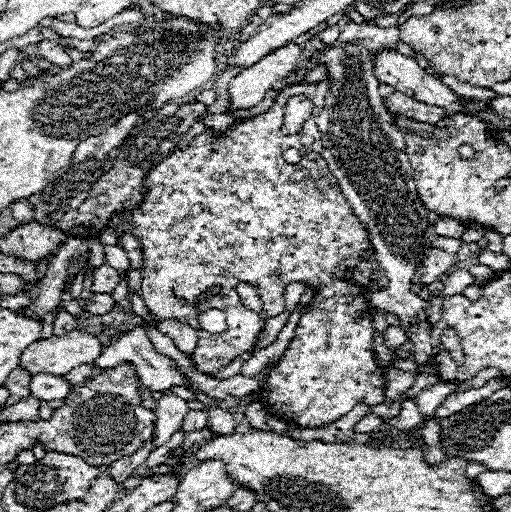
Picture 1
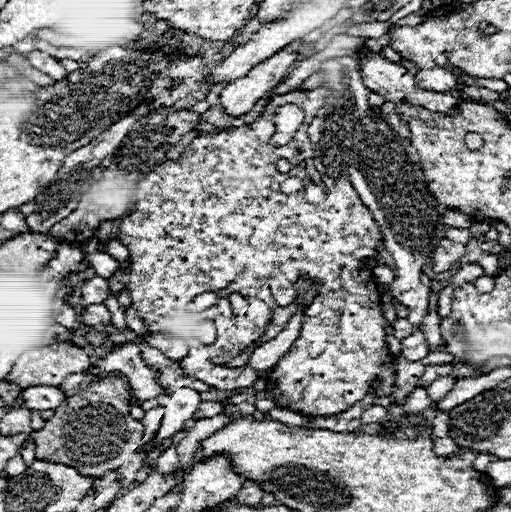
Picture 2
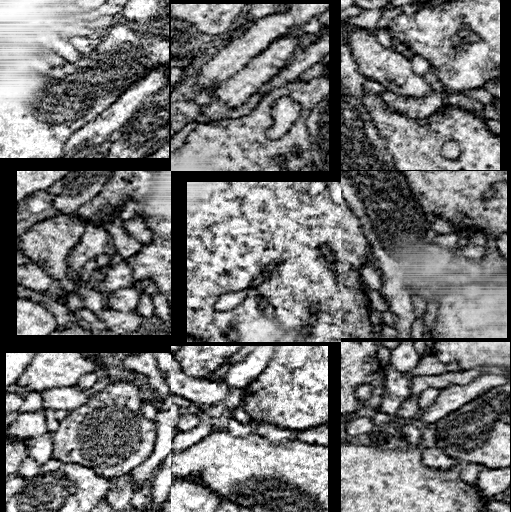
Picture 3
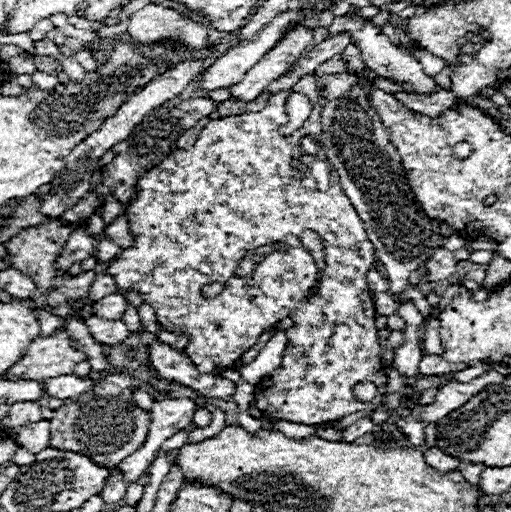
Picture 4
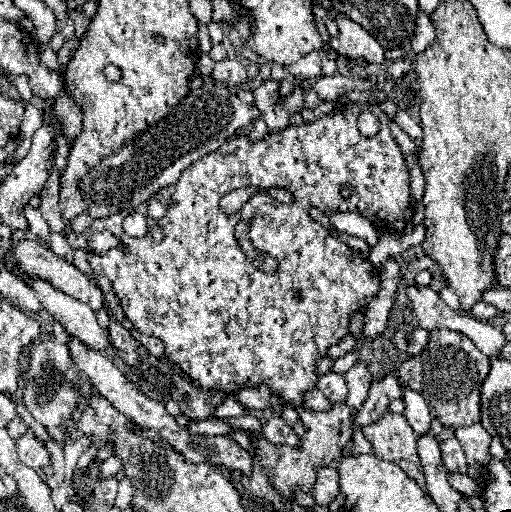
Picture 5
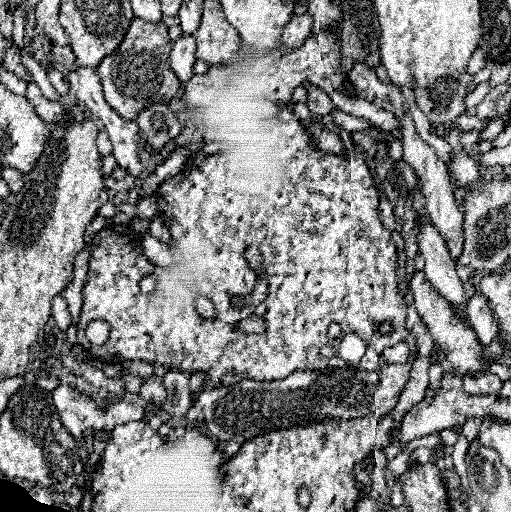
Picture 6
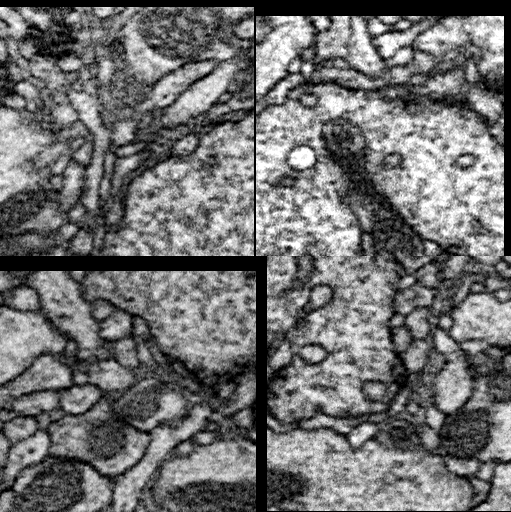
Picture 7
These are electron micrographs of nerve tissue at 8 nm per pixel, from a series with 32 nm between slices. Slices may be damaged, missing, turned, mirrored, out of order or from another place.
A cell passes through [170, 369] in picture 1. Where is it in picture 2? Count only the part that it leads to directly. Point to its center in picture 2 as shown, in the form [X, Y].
[128, 360]

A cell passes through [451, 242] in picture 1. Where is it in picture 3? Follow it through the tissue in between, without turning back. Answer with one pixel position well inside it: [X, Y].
[446, 240]

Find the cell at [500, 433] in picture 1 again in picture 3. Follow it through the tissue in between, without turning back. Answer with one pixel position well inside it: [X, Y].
[486, 432]

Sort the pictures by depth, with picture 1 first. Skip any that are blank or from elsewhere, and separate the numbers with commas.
1, 2, 3, 4, 5, 6, 7

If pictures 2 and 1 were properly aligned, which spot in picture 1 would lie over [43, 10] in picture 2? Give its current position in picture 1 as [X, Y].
[52, 0]

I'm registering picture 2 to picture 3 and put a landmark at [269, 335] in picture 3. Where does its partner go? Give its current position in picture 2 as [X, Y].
[262, 314]

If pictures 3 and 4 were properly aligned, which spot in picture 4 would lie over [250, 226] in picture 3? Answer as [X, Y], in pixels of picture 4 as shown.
[234, 215]

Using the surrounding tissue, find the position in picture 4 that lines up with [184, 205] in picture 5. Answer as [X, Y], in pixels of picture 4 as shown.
[319, 195]

